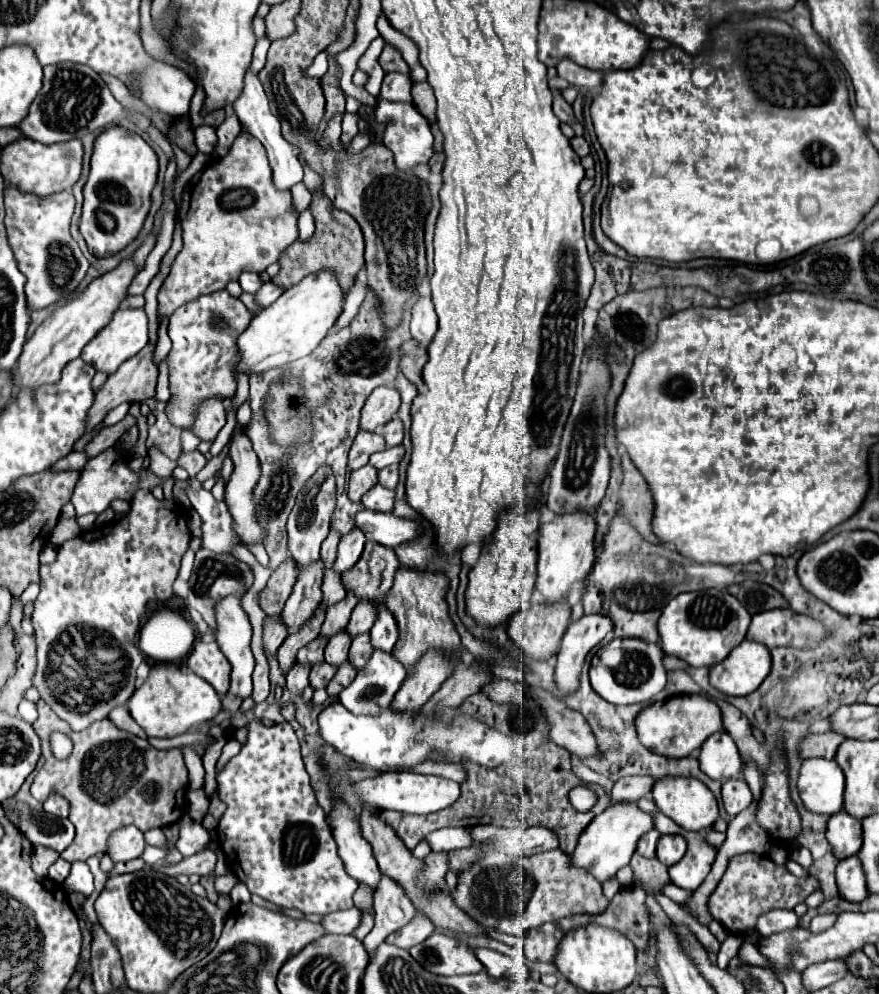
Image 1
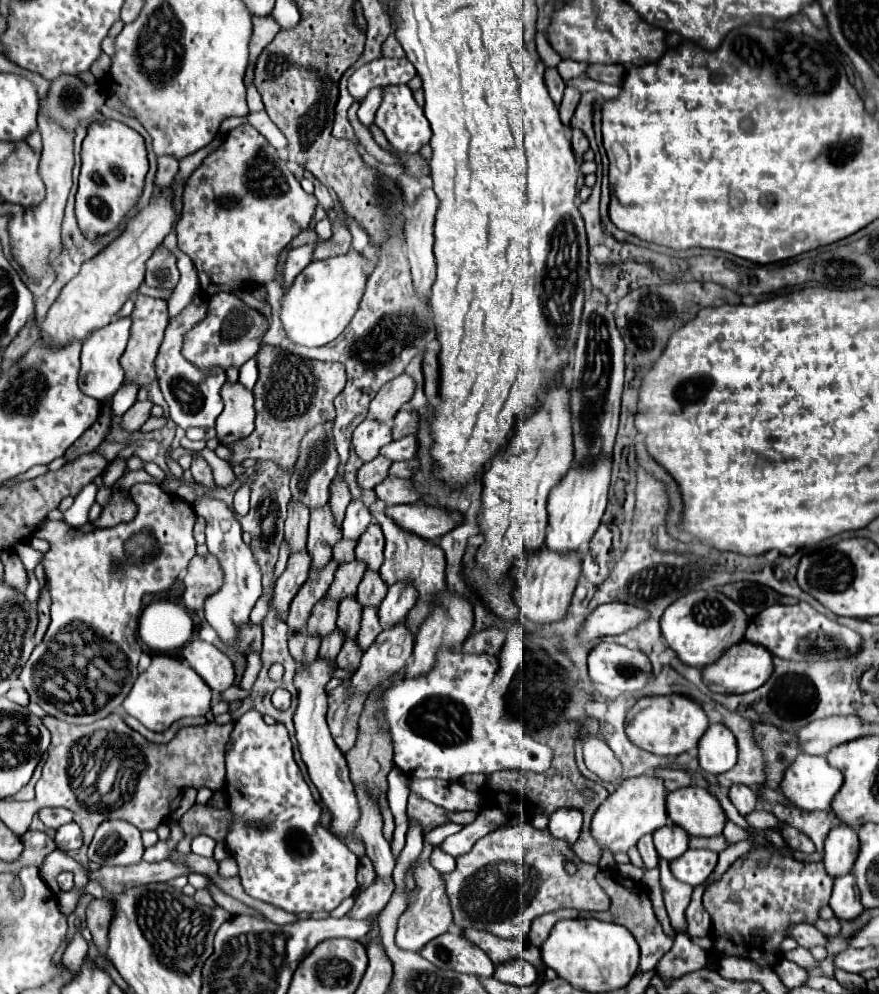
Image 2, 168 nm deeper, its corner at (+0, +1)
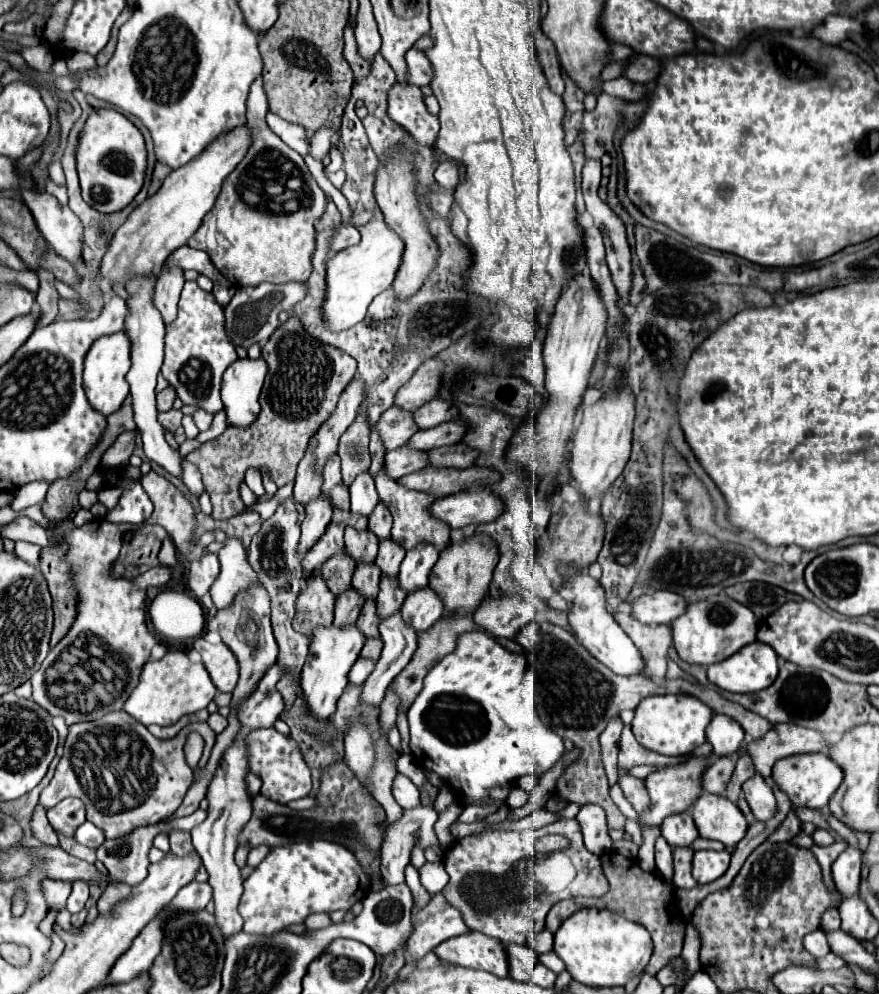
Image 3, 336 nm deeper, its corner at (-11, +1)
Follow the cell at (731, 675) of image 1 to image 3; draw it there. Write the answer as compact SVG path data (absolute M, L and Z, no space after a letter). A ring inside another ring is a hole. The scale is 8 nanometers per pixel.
M750 643L736 655L708 667L708 679L730 693L754 693L772 685L778 675L778 655L766 643Z

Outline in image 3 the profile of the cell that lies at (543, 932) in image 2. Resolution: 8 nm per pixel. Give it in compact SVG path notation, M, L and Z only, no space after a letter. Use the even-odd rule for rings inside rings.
M610 849L604 855L600 855L602 859L602 867L606 873L606 879L610 879L610 889L606 895L602 897L576 897L576 899L564 899L560 903L556 903L556 907L552 907L552 911L548 913L546 919L546 927L550 931L556 931L560 927L560 923L580 911L582 907L598 907L598 909L608 909L614 913L622 913L626 915L626 919L636 921L640 925L644 925L654 941L654 953L650 963L646 965L646 973L656 975L662 967L666 967L672 959L680 957L682 953L682 943L684 943L684 931L686 931L686 923L676 907L676 899L674 899L674 885L670 885L666 879L662 879L660 873L656 871L644 871L636 859L632 857L624 857L618 851Z

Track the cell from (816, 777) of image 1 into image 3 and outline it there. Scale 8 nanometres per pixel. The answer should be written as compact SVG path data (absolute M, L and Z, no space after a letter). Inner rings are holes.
M800 753L790 755L784 759L778 759L778 763L772 767L772 781L774 785L784 791L792 803L792 809L796 807L812 807L822 809L832 799L832 793L842 783L844 773L842 769L824 753Z

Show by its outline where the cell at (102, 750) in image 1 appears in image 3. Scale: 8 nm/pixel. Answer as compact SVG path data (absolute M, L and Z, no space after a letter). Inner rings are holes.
M126 711L108 713L98 721L70 725L66 745L64 745L64 755L56 767L52 781L40 793L40 805L44 805L44 809L52 809L64 797L82 799L86 803L88 821L94 823L96 827L100 827L106 835L106 839L128 835L136 827L154 825L166 817L170 817L180 807L186 791L194 783L194 771L184 759L184 741L186 741L186 735L192 731L198 731L206 741L204 755L198 763L198 769L204 769L210 759L214 739L216 739L216 733L208 727L208 723L188 723L176 737L166 739L166 741L156 739L142 723L132 719Z

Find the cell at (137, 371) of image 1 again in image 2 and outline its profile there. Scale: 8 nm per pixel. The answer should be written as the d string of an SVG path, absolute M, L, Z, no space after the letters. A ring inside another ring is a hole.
M137 293L135 297L135 311L131 313L131 319L133 319L133 339L129 341L125 353L121 355L119 363L125 371L125 381L129 379L129 383L135 383L141 387L149 387L151 383L157 381L157 375L155 375L155 359L157 359L157 353L159 353L159 347L161 347L161 341L163 341L163 331L167 327L167 301L165 299L153 299L153 297L147 297L147 295L141 295Z

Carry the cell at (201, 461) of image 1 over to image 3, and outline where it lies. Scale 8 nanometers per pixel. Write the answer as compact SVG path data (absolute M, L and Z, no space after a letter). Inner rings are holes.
M290 315L290 319L286 323L282 323L270 335L268 343L262 347L262 359L266 363L270 363L270 371L268 371L262 387L260 395L261 411L258 413L256 421L248 427L228 425L226 431L220 437L202 443L196 451L186 455L186 461L194 463L200 471L200 475L202 475L204 489L210 495L210 501L212 501L212 507L214 507L214 511L212 511L214 519L230 519L244 509L238 487L244 481L244 473L246 473L248 467L256 467L256 469L266 467L268 473L270 473L270 479L278 487L282 487L288 481L294 481L296 467L298 467L300 459L304 457L304 447L306 447L312 431L316 431L332 415L340 393L344 391L344 387L356 375L356 359L352 359L342 349L326 345L318 339L312 339L312 335L302 327L302 323L296 315Z

